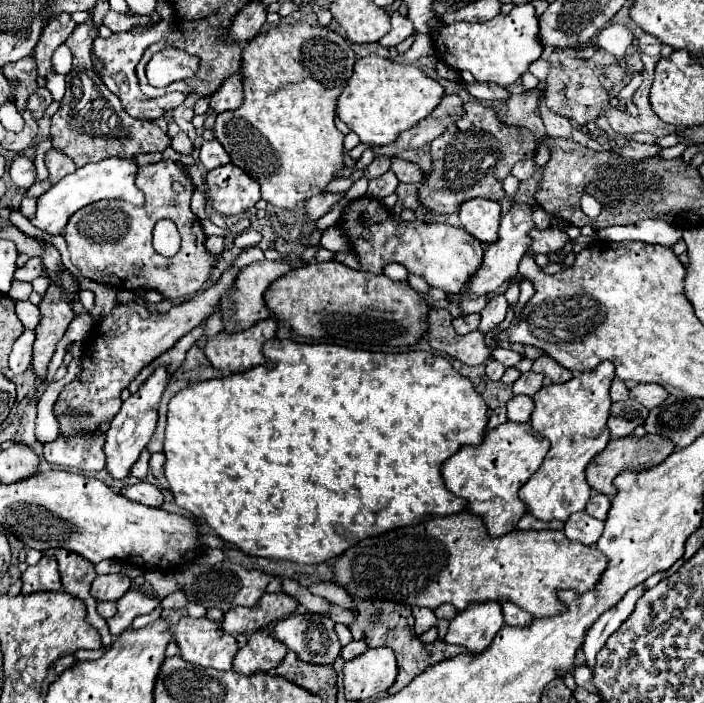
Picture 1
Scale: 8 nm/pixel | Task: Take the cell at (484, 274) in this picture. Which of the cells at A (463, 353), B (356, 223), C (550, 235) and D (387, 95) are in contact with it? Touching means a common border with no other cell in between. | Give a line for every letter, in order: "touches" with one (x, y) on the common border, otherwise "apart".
A: apart
B: touches (474, 272)
C: touches (531, 237)
D: apart

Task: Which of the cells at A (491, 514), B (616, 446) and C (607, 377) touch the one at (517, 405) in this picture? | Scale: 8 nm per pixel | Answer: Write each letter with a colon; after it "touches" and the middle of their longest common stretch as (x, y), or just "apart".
A: touches (518, 423)
B: apart
C: touches (532, 409)

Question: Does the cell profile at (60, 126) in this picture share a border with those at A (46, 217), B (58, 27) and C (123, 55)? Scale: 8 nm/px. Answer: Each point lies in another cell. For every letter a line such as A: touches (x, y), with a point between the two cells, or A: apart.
A: touches (104, 159)
B: touches (70, 34)
C: touches (122, 104)

